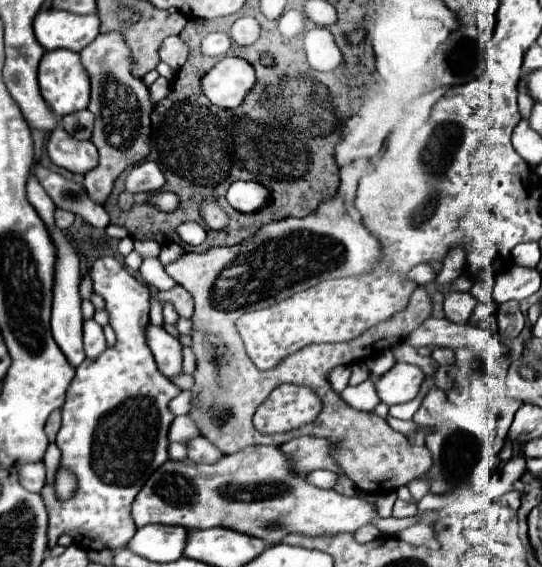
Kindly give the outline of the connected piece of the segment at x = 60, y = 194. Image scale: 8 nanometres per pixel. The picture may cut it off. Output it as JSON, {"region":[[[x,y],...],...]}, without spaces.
{"region":[[[42,165],[34,167],[34,175],[40,181],[40,185],[46,189],[50,199],[60,209],[70,209],[72,213],[84,217],[96,229],[106,229],[110,225],[110,217],[104,211],[104,207],[94,205],[94,201],[90,201],[90,197],[86,197],[84,189],[78,183],[74,183],[54,171],[48,171]]]}

